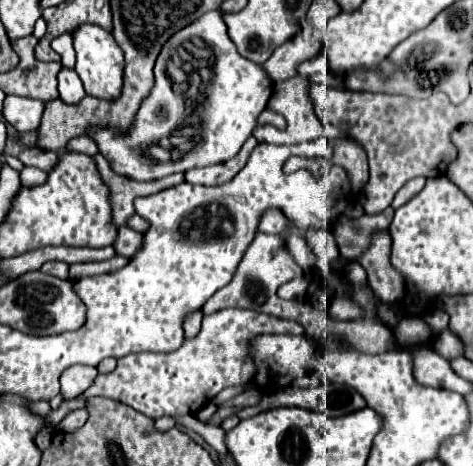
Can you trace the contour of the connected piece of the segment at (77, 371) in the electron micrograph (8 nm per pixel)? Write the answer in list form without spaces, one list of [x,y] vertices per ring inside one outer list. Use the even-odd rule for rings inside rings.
[[[71,366],[61,374],[61,396],[63,400],[73,400],[81,396],[95,380],[97,368],[89,366]]]

